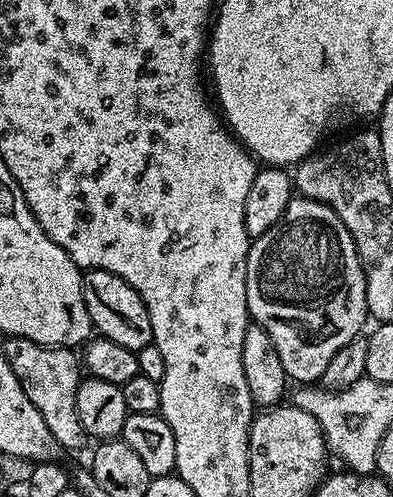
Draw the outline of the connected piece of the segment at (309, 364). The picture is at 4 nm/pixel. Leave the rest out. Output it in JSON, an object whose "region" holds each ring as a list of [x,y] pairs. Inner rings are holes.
{"region":[[[295,195],[288,203],[281,219],[268,231],[264,231],[264,235],[251,240],[248,259],[246,260],[246,302],[253,324],[264,327],[264,331],[268,331],[268,335],[276,347],[276,355],[280,355],[280,363],[284,367],[287,378],[291,382],[298,381],[294,383],[314,383],[321,379],[324,375],[324,367],[328,367],[332,355],[336,355],[336,351],[340,351],[340,347],[344,347],[344,343],[348,343],[352,338],[359,336],[363,332],[362,324],[368,321],[366,273],[362,269],[362,260],[358,258],[356,243],[352,239],[348,227],[344,227],[344,223],[340,223],[340,219],[336,215],[336,211],[332,211],[332,207],[301,195]]]}

